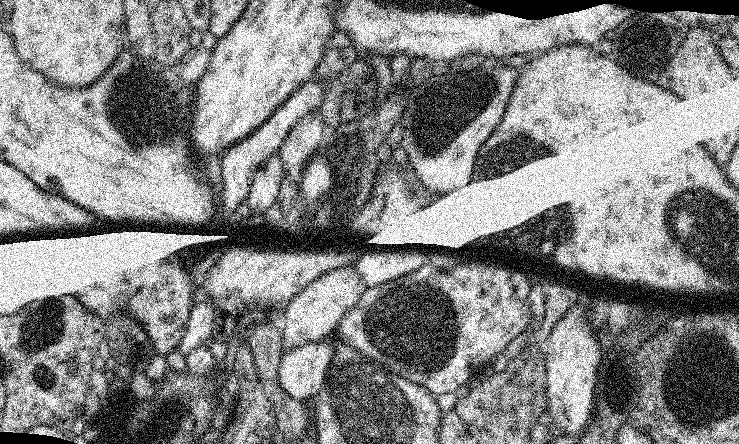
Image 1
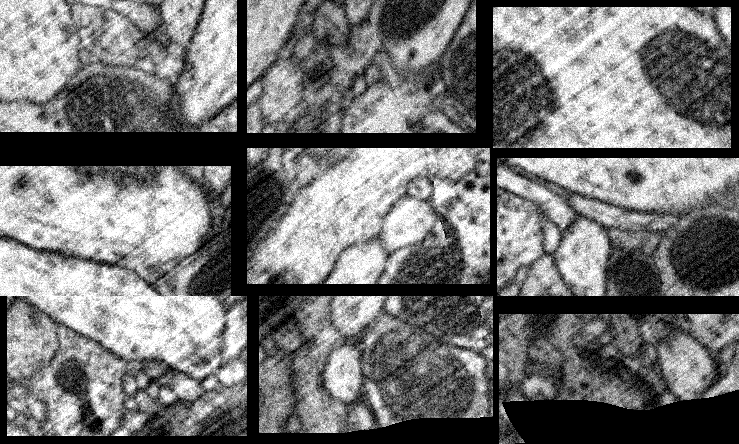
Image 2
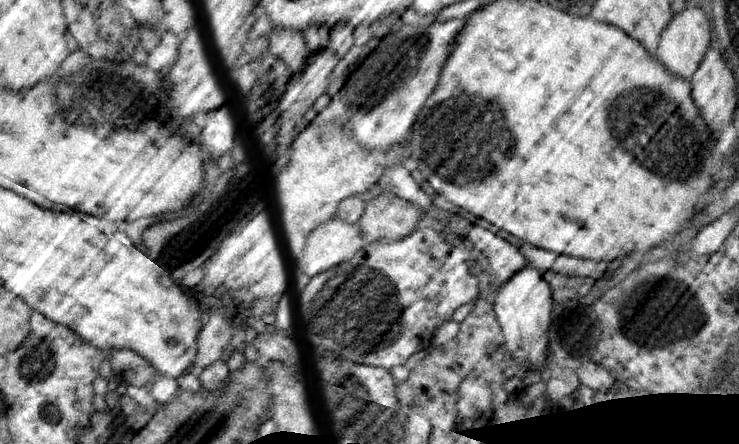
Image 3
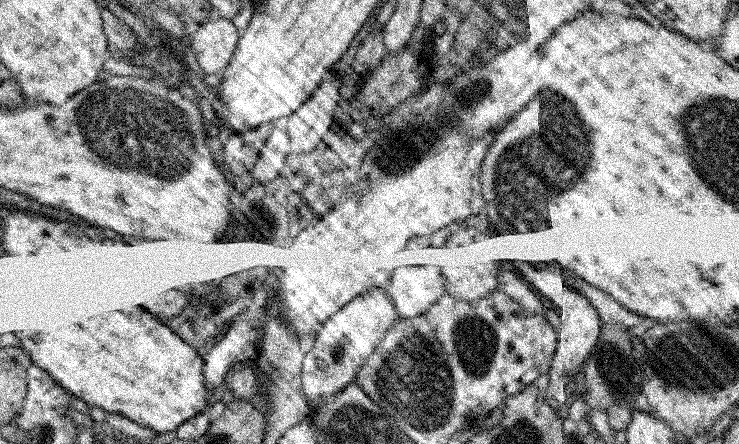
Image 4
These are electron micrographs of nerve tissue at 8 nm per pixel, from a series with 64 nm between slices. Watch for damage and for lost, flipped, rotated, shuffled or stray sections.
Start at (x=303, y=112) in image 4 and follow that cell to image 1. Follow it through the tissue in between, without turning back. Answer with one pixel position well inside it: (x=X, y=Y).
(x=306, y=139)

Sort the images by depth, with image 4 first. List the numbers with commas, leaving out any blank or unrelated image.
4, 2, 3, 1

